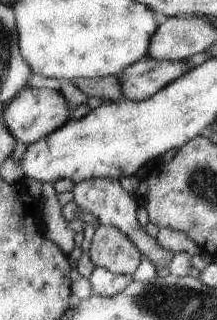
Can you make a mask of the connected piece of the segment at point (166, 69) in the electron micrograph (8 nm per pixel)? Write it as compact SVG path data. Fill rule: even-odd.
M144 57L117 77L122 98L128 101L148 99L186 71L189 69L183 60L152 61Z

